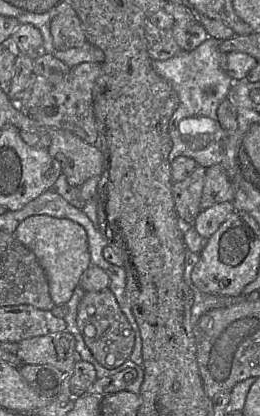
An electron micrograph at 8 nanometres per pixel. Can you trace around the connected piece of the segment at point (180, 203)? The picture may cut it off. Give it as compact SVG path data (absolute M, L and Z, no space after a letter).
M197 168L184 180L174 183L172 195L177 216L184 227L193 227L193 222L202 211L200 207L206 168Z

